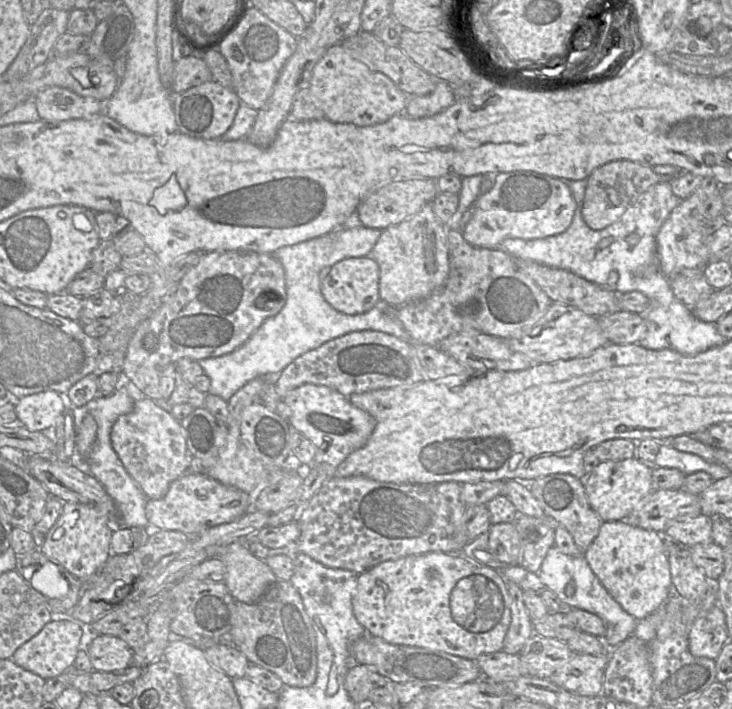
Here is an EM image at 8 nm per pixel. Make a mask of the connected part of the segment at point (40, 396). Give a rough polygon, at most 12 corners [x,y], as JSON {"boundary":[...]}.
{"boundary":[[45,391],[15,400],[17,424],[48,432],[65,411]]}

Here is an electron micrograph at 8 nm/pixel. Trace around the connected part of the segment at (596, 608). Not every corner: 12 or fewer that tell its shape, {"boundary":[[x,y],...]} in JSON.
{"boundary":[[554,545],[538,575],[564,608],[605,622],[617,647],[638,620],[609,594],[584,556]]}

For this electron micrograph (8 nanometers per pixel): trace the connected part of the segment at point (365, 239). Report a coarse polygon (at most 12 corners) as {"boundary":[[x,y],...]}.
{"boundary":[[361,224],[276,250],[285,304],[233,352],[198,361],[228,402],[350,332],[410,341],[396,306],[347,315],[320,271],[370,255]]}

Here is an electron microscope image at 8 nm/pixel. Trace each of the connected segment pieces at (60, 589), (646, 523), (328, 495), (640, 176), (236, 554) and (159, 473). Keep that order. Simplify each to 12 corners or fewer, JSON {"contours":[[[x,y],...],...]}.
{"contours":[[[50,560],[34,572],[30,584],[48,598],[64,597],[69,583]],[[653,490],[621,521],[664,535],[701,514],[699,495]],[[334,476],[293,551],[360,574],[469,542],[461,484]],[[615,160],[586,178],[592,230],[616,222],[647,189],[674,176]],[[244,538],[220,558],[233,598],[252,604],[278,580]],[[149,398],[112,447],[149,499],[193,469],[180,422]]]}

